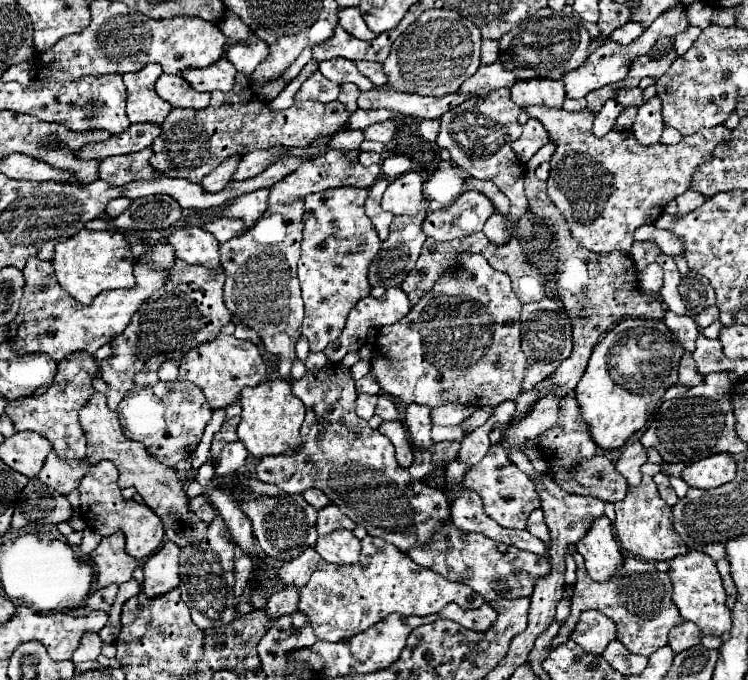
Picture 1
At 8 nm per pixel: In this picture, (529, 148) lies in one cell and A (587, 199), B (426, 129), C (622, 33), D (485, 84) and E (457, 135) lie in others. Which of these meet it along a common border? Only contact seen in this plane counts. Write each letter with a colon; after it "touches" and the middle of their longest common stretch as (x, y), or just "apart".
A: touches (542, 125)
B: apart
C: apart
D: apart
E: touches (514, 150)

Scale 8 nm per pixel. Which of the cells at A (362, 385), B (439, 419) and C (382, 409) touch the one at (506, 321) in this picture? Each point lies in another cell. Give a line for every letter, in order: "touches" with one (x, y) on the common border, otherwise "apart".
A: touches (376, 381)
B: touches (454, 403)
C: touches (389, 395)

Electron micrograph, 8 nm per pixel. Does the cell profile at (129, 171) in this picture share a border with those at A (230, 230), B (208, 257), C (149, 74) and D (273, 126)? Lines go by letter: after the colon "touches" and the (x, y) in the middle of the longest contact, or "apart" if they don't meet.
A: apart
B: apart
C: apart
D: touches (151, 163)

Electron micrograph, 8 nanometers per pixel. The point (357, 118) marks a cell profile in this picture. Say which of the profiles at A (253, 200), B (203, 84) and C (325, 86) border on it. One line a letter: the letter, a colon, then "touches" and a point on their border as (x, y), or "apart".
A: apart
B: apart
C: apart

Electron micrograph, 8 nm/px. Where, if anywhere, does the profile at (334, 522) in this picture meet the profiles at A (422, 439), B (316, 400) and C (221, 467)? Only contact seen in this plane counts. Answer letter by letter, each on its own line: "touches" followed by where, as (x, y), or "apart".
A: apart
B: touches (345, 513)
C: apart

